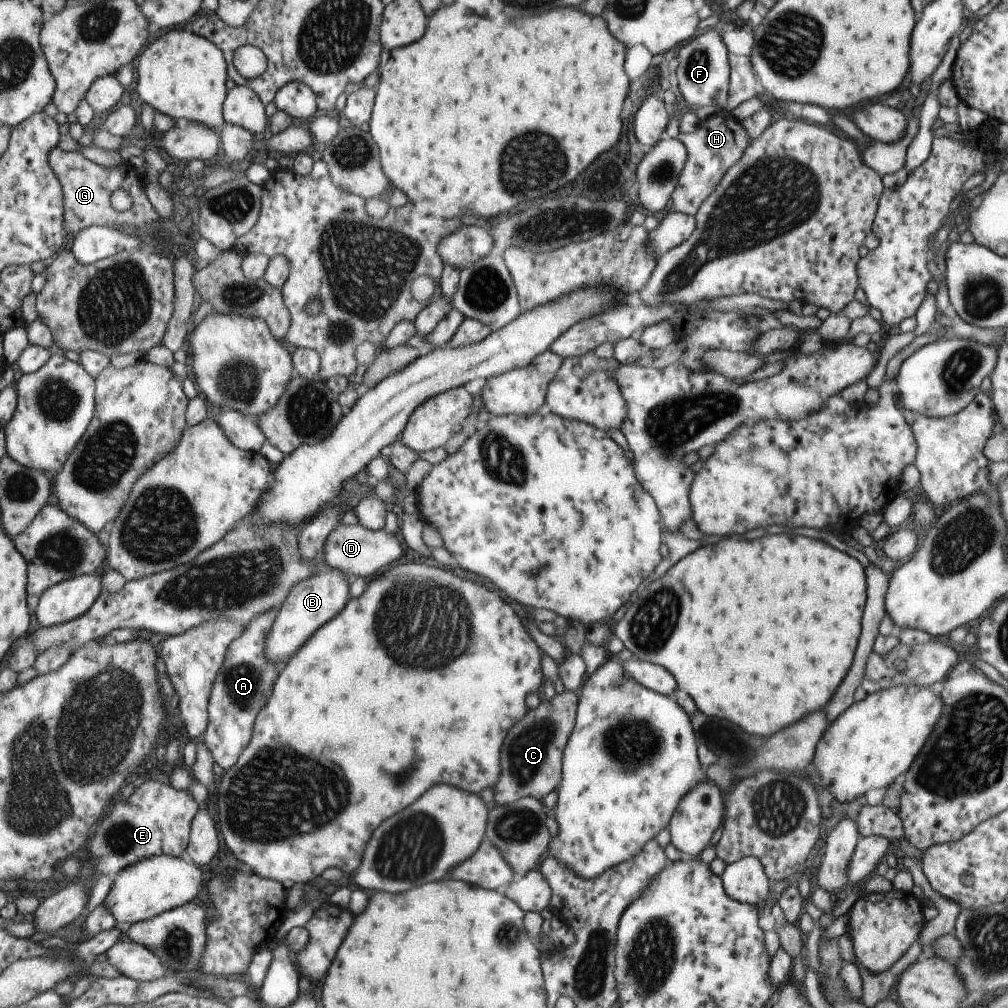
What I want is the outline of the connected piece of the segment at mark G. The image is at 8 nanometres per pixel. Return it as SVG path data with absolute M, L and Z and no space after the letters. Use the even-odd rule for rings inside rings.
M61 148L51 149L48 156L55 176L60 180L64 192L64 227L66 234L76 236L82 230L92 226L117 227L123 231L137 232L143 226L156 221L157 212L145 197L145 187L141 183L143 174L137 172L135 166L122 162L113 168L103 168L80 153L68 153ZM117 190L125 190L132 198L132 206L126 211L113 208L111 196Z

